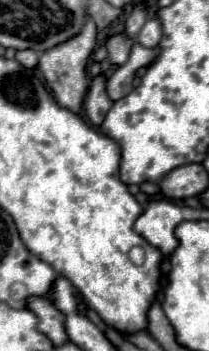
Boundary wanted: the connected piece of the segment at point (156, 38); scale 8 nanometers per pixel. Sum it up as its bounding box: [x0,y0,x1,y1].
[137,17,161,47]

